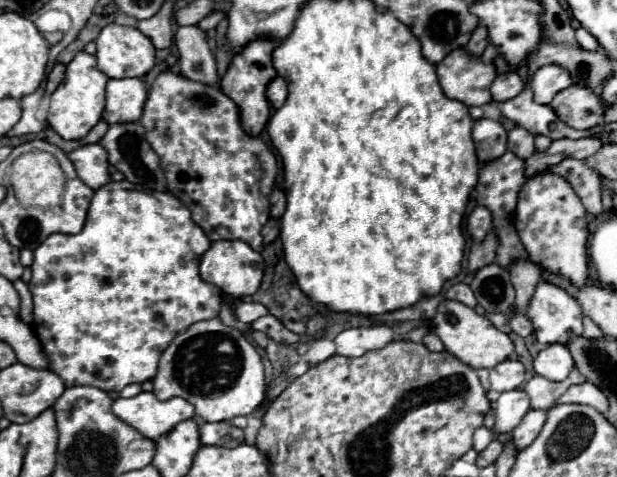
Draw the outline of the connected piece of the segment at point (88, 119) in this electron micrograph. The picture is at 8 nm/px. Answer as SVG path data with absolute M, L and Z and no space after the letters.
M79 51L73 61L65 69L65 79L51 95L51 111L49 111L49 125L63 137L63 139L81 139L85 137L101 119L105 107L105 85L109 77L97 69L95 55L87 51Z

